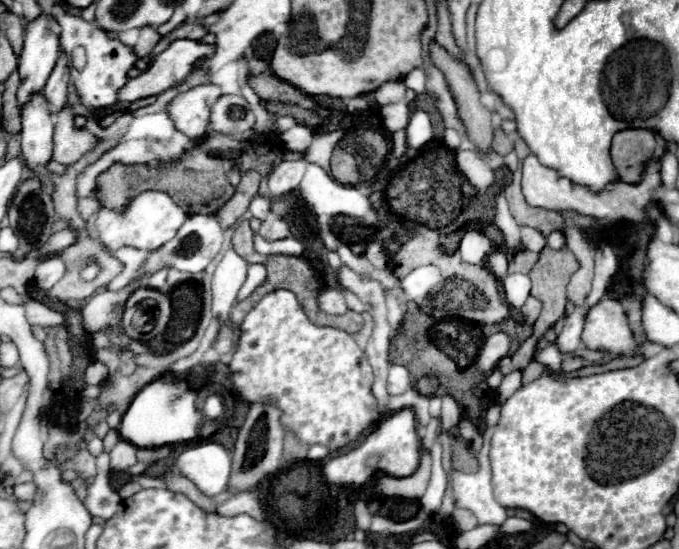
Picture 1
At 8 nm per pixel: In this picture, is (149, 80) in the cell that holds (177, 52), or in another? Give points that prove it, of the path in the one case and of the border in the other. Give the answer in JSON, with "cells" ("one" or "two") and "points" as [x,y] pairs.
{"cells":"one","points":[[168,68]]}

